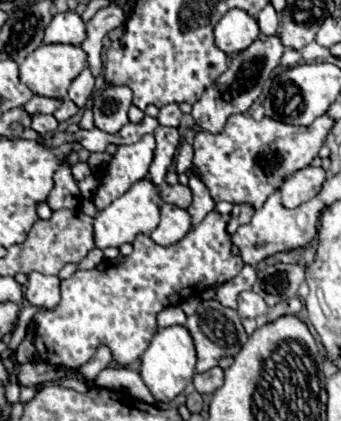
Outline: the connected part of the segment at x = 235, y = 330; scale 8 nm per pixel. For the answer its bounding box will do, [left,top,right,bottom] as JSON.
[186,300,246,372]

